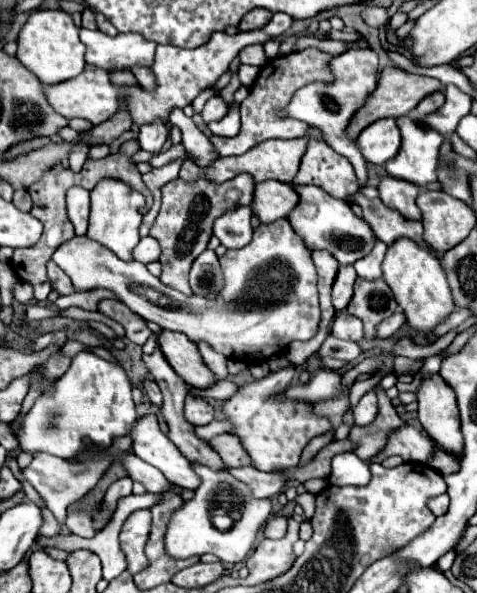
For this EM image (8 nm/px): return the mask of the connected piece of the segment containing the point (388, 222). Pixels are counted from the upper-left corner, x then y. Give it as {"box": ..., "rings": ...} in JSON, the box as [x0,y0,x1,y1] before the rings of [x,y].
{"box":[347,193,443,259],"rings":[[[357,193],[357,195],[349,195],[347,201],[361,205],[363,219],[367,219],[367,223],[371,223],[377,239],[383,241],[385,245],[395,243],[395,239],[399,239],[399,237],[407,237],[407,239],[415,241],[419,247],[429,249],[435,257],[439,257],[439,259],[443,257],[443,253],[435,251],[433,247],[429,247],[423,241],[423,225],[421,225],[421,221],[403,219],[395,209],[385,207],[379,197],[377,199],[367,199],[367,197]]]}

